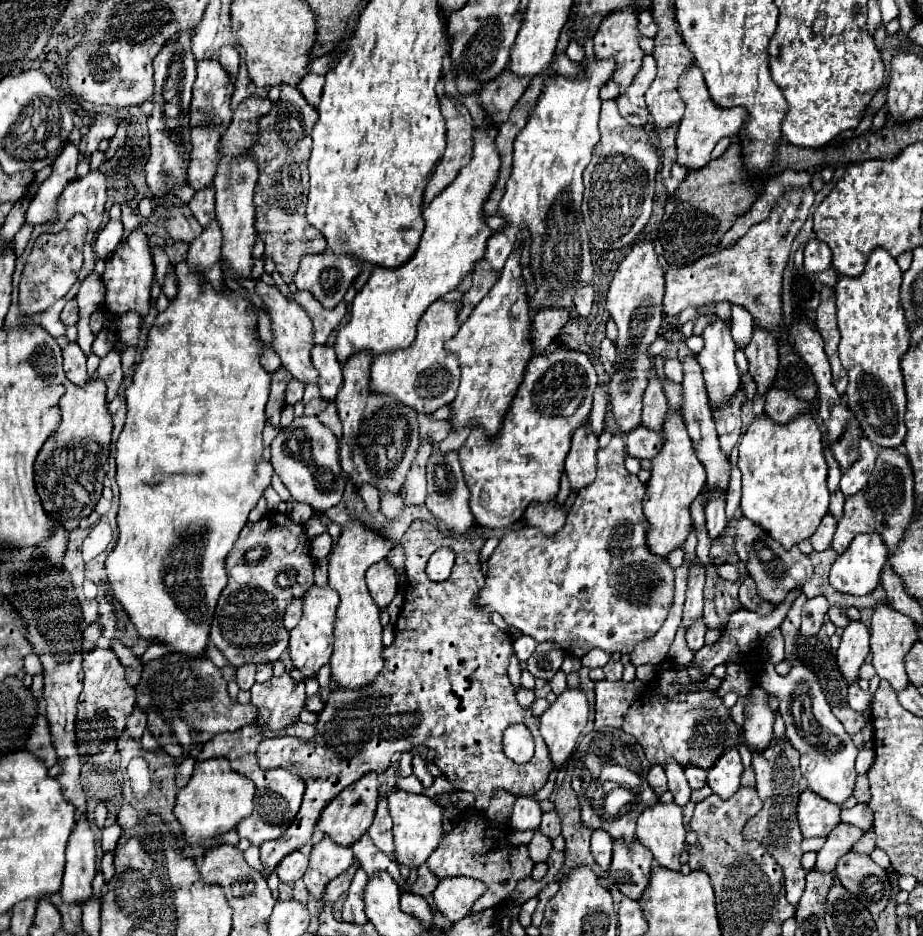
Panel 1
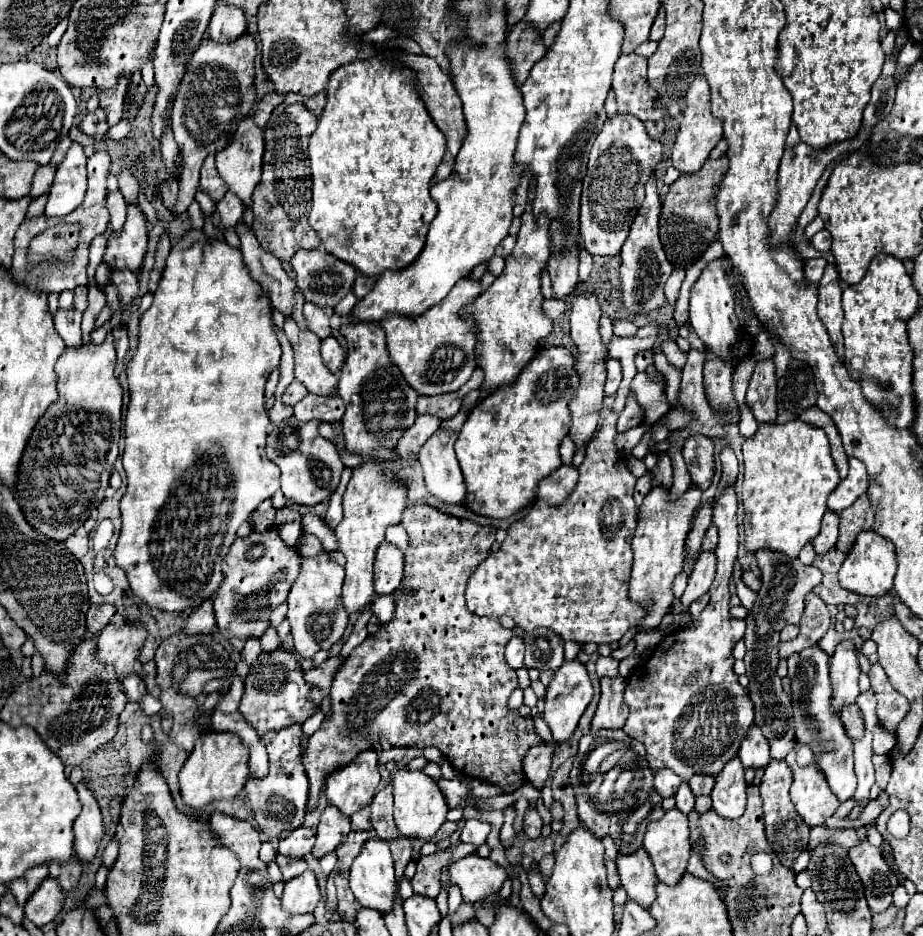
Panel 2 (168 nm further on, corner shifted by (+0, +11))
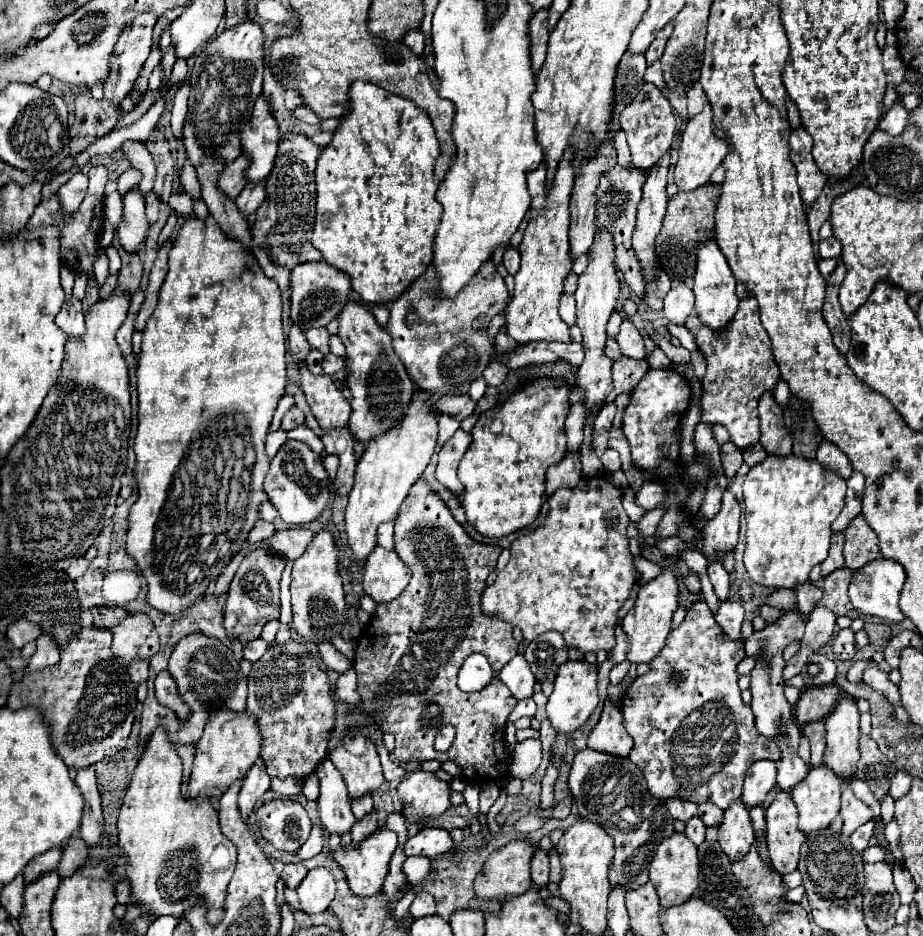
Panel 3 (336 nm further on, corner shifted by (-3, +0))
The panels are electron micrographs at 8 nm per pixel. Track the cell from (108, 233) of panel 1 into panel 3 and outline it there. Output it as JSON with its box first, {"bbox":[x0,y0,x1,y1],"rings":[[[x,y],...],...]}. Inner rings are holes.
{"bbox":[104,191,122,227],"rings":[[[118,191],[106,195],[106,199],[104,199],[104,215],[114,227],[118,227],[118,223],[122,221],[122,195]]]}

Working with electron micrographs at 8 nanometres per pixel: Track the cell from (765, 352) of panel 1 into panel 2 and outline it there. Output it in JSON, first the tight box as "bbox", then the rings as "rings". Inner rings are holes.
{"bbox":[747,360,777,424],"rings":[[[771,360],[757,362],[747,388],[747,398],[757,424],[773,424],[777,418],[777,376]]]}

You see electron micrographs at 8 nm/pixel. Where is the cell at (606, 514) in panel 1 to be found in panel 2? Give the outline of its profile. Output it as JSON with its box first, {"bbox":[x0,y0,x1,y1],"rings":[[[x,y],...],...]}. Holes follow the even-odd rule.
{"bbox":[467,412,645,646],"rings":[[[609,412],[591,438],[591,444],[587,444],[585,460],[579,466],[577,486],[569,492],[565,504],[547,512],[547,502],[537,500],[525,518],[509,526],[499,552],[475,568],[467,584],[467,608],[473,614],[511,616],[525,632],[543,626],[557,632],[563,640],[573,640],[581,646],[587,642],[619,642],[631,626],[641,624],[645,610],[627,596],[631,576],[631,532],[635,532],[633,488],[637,478],[627,470],[615,448],[615,426],[617,414]],[[607,506],[613,508],[613,514],[607,514]],[[547,514],[551,516],[547,518]]]}

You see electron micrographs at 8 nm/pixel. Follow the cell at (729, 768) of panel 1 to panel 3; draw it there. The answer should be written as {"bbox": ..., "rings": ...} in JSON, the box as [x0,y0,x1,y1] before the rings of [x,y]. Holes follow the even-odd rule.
{"bbox":[718,799,754,859],"rings":[[[734,799],[728,809],[724,809],[724,819],[718,827],[718,843],[730,859],[742,857],[750,843],[754,841],[754,827],[748,809],[740,799]]]}

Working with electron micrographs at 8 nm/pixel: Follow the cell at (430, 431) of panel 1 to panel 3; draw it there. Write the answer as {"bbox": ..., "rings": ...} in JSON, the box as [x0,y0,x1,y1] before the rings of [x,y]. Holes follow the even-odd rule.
{"bbox":[432,395,476,421],"rings":[[[444,395],[442,399],[434,401],[432,407],[436,413],[446,413],[446,415],[462,421],[474,413],[476,403],[468,395]]]}

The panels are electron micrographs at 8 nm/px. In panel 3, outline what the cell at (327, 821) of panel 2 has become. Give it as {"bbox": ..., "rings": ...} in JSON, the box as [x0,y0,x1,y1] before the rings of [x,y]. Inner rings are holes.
{"bbox":[316,759,356,835],"rings":[[[324,759],[316,767],[316,775],[320,779],[320,797],[316,803],[322,827],[334,835],[350,833],[356,819],[350,811],[350,799],[346,795],[346,785],[342,783],[342,777],[338,775],[330,759]]]}

